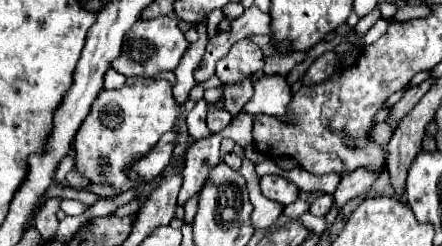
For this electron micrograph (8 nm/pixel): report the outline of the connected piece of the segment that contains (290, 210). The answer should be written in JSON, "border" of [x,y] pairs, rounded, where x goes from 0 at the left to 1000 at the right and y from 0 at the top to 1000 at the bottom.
{"border":[[[674,809],[674,817],[665,817],[665,825],[656,825],[656,833],[647,833],[647,841],[643,841],[643,874],[674,890],[688,858],[697,858],[697,841],[701,841],[701,833],[697,833],[697,817]]]}

